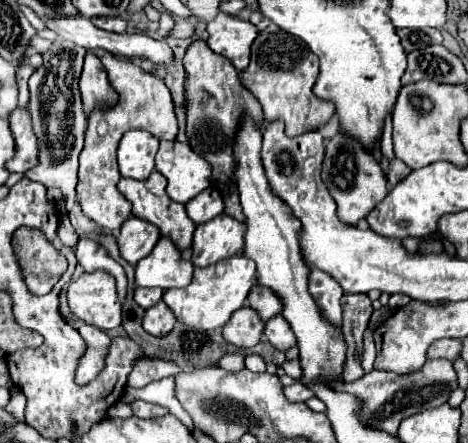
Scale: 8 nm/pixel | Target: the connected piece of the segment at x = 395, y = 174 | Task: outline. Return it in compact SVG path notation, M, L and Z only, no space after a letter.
M392 160L390 162L390 172L388 172L388 182L394 186L398 182L402 182L406 176L410 174L410 168L406 164L402 164L400 160Z

